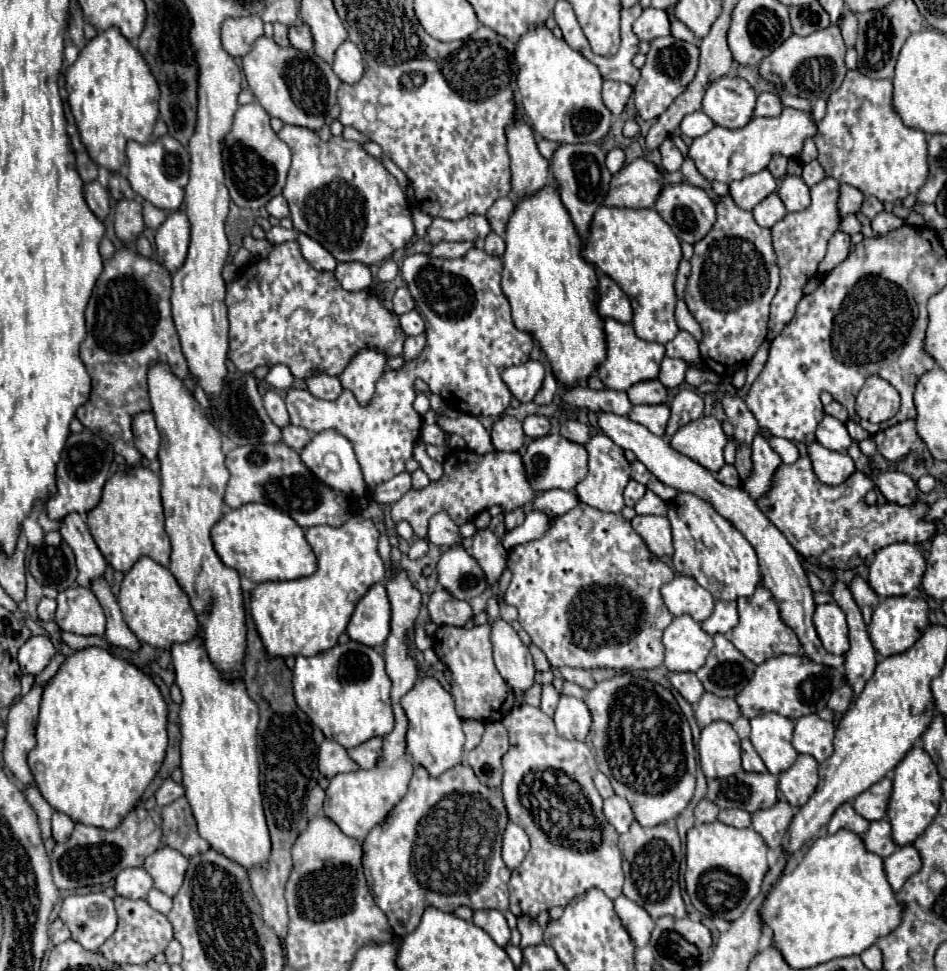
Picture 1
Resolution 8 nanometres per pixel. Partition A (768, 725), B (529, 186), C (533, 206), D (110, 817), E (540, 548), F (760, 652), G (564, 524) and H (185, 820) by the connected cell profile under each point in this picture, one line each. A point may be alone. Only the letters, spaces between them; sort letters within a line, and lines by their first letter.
A
B
C
D
E G
F
H

